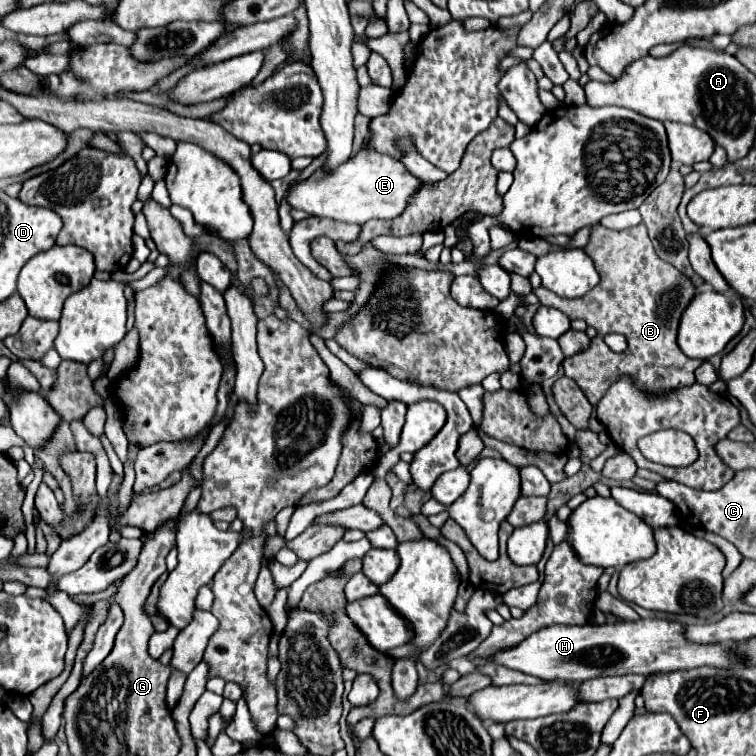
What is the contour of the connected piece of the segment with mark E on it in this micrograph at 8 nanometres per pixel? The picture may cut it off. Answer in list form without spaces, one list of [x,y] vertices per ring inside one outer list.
[[[370,147],[362,149],[356,157],[350,157],[336,169],[318,169],[308,179],[292,185],[286,201],[292,209],[302,209],[308,215],[362,225],[370,219],[392,219],[400,215],[408,203],[408,197],[420,185],[422,181],[416,179],[398,159]]]

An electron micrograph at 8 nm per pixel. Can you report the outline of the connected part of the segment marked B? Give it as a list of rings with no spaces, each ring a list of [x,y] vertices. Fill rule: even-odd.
[[[644,223],[622,231],[596,225],[586,249],[588,255],[596,261],[596,269],[602,279],[600,285],[592,289],[592,293],[588,293],[588,297],[564,299],[556,297],[556,293],[544,287],[532,291],[538,297],[540,305],[556,307],[570,319],[584,319],[598,331],[598,335],[592,339],[592,347],[588,347],[586,353],[576,353],[574,357],[564,359],[562,367],[566,377],[578,383],[590,403],[600,401],[608,385],[616,381],[620,373],[632,373],[632,377],[636,377],[636,381],[640,381],[644,389],[654,393],[662,393],[664,389],[678,389],[680,385],[692,385],[696,381],[694,371],[704,361],[686,357],[676,345],[680,315],[696,295],[692,281],[656,255]],[[608,333],[624,333],[628,349],[614,353],[604,343],[604,335]]]

